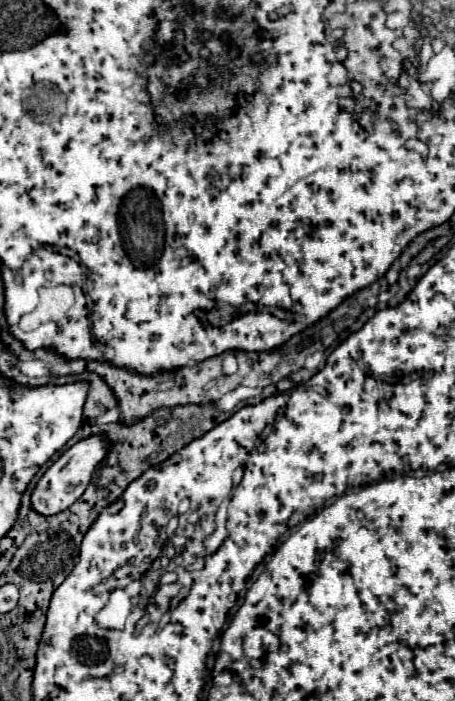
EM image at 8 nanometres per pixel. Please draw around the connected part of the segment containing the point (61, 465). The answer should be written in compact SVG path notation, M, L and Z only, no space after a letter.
M92 434L80 442L76 442L74 446L70 446L40 478L40 482L36 484L34 492L32 492L32 508L44 516L54 516L62 510L66 510L68 506L72 506L88 488L94 470L98 468L98 464L106 458L110 450L110 440L104 434Z

